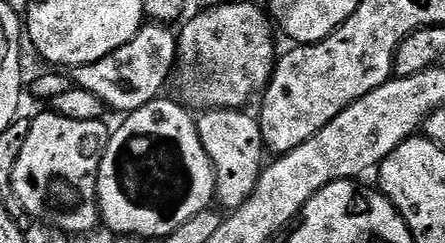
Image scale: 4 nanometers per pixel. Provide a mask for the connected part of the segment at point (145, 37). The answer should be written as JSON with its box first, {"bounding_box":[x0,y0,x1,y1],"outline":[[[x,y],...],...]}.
{"bounding_box":[72,23,180,115],"outline":[[[146,23],[131,41],[116,51],[104,55],[96,63],[77,66],[72,81],[77,88],[92,91],[107,110],[115,109],[125,115],[159,100],[163,96],[162,84],[167,84],[180,52],[175,30],[162,23]]]}

